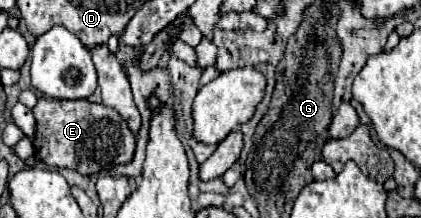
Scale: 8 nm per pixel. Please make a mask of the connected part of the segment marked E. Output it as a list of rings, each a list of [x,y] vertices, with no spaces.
[[[43,96],[33,108],[33,114],[37,120],[35,156],[49,166],[73,168],[79,174],[89,176],[109,166],[129,164],[133,160],[135,136],[113,108],[89,100],[57,100]]]

